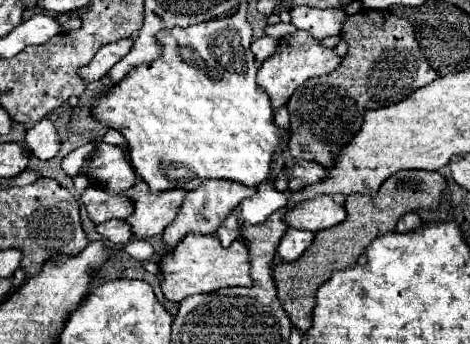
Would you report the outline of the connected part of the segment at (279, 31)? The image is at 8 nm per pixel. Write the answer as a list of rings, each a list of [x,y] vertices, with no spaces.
[[[279,22],[279,24],[275,24],[275,26],[267,26],[267,30],[265,30],[265,34],[267,36],[273,36],[273,38],[283,38],[283,36],[287,36],[287,34],[291,34],[291,32],[295,32],[297,28],[289,22],[289,24],[283,24],[283,22]]]

